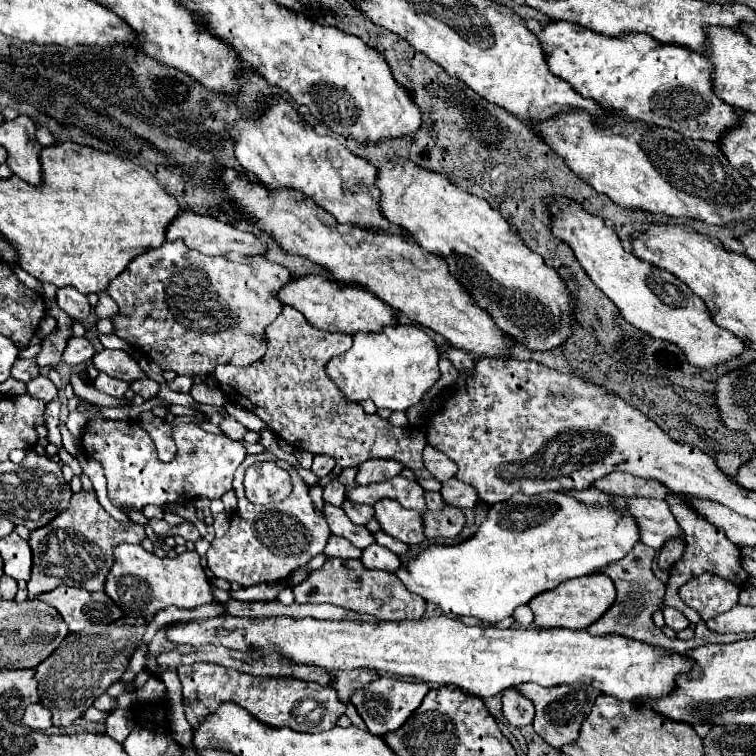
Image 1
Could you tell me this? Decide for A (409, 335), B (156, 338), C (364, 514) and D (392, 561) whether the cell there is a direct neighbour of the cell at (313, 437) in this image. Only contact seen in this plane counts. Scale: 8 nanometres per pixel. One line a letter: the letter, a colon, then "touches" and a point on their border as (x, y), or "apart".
A: touches (333, 381)
B: touches (258, 358)
C: apart
D: apart

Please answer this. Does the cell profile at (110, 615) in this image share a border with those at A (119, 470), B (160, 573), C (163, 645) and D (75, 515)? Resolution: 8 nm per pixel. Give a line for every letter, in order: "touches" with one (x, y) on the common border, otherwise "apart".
A: apart
B: touches (114, 602)
C: apart
D: touches (69, 586)

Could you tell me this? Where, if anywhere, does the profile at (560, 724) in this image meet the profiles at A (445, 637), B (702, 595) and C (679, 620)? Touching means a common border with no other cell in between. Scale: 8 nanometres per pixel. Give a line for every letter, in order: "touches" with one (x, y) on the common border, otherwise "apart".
A: touches (560, 685)
B: apart
C: apart

